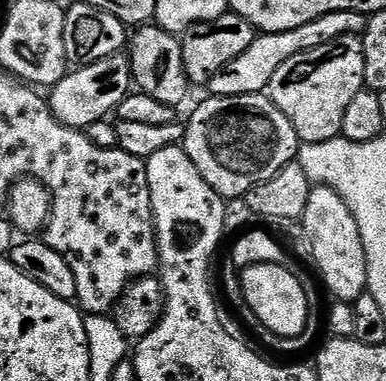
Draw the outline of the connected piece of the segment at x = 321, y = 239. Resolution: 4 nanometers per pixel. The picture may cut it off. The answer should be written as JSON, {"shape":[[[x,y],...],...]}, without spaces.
{"shape":[[[313,185],[310,200],[306,200],[303,226],[308,246],[312,249],[312,258],[316,261],[314,270],[323,289],[329,295],[332,293],[331,297],[337,302],[356,302],[358,296],[368,289],[368,265],[358,220],[354,220],[350,208],[346,208],[346,200],[342,200],[342,196],[328,186]]]}

